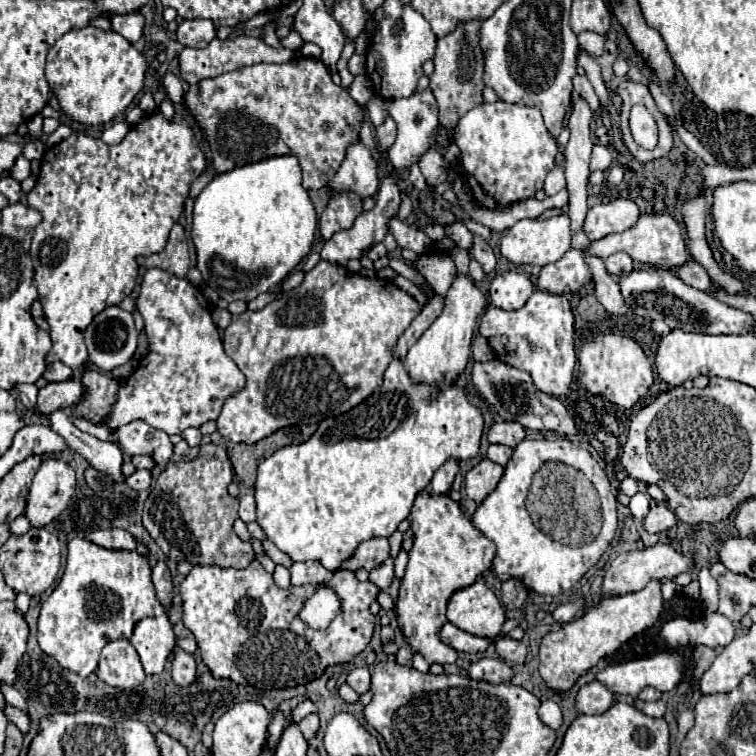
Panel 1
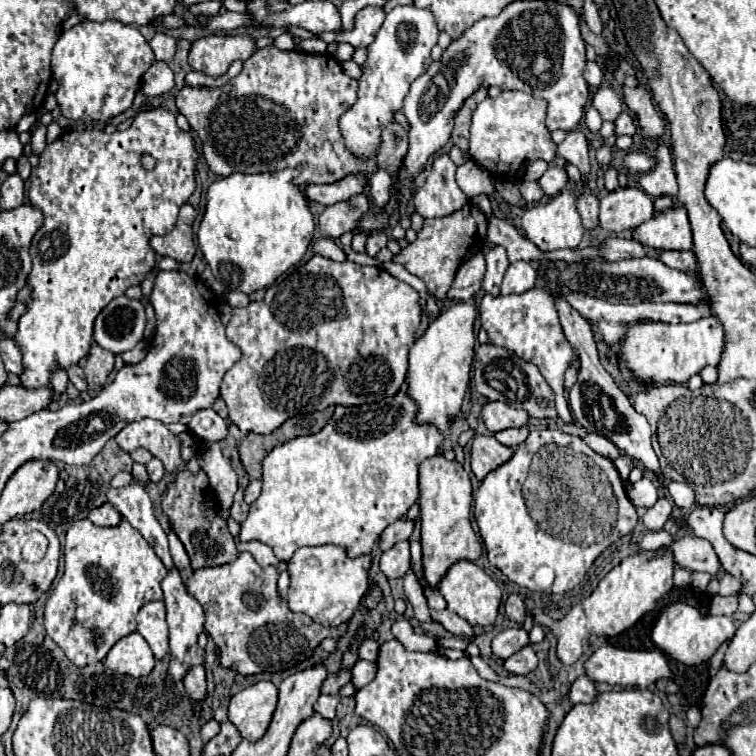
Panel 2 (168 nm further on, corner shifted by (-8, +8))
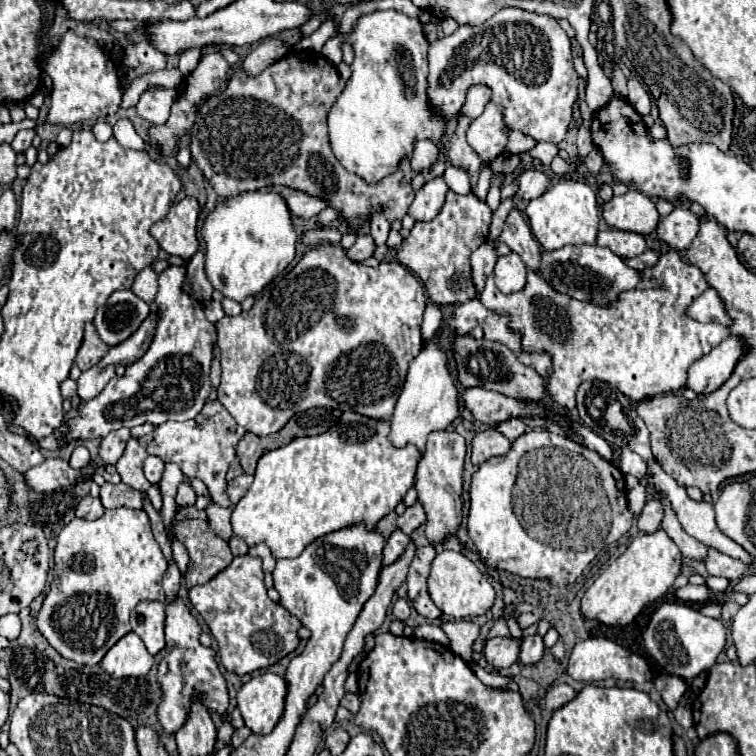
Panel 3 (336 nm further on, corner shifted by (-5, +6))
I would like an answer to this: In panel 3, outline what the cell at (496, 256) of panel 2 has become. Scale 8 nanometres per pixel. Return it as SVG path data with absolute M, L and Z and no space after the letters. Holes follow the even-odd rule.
M670 250L660 254L658 264L644 270L642 274L654 276L654 280L662 284L662 288L626 292L626 296L622 296L622 300L618 300L618 304L612 304L610 308L594 308L594 304L570 300L570 296L562 296L560 292L552 290L538 274L534 274L534 288L528 288L528 294L514 296L502 294L494 284L494 276L488 276L486 288L478 298L486 308L510 316L510 324L514 324L514 328L522 332L522 344L526 344L526 348L534 348L536 352L550 352L554 364L552 376L548 380L548 394L560 408L574 412L576 388L582 380L604 380L616 386L624 396L634 402L664 392L678 392L688 380L690 364L706 356L714 346L722 342L720 324L700 324L686 316L686 308L708 288L700 268L680 260L678 252Z

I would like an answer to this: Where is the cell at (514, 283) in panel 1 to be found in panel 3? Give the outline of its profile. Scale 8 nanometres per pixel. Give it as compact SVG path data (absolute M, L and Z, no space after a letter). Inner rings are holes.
M514 252L498 258L494 276L496 276L496 286L502 294L520 292L526 286L526 266L522 264L520 256L514 256Z

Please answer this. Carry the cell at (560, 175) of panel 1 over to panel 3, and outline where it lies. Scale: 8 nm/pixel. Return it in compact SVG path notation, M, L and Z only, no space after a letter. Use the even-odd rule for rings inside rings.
M524 170L518 174L518 198L534 200L546 192L550 184L550 178L540 170Z

